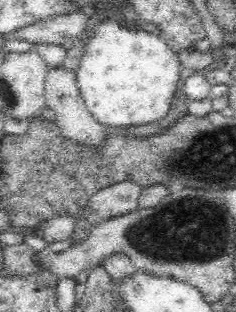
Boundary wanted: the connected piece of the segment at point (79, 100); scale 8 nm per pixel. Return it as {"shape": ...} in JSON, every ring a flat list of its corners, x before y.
{"shape":[[49,68,45,76,45,98,48,108,56,116,55,123,60,128,60,133,85,146,96,150,105,146,107,140,106,127,100,125,94,116,86,109,84,98,81,96,79,87,75,80,75,72,59,68]]}

